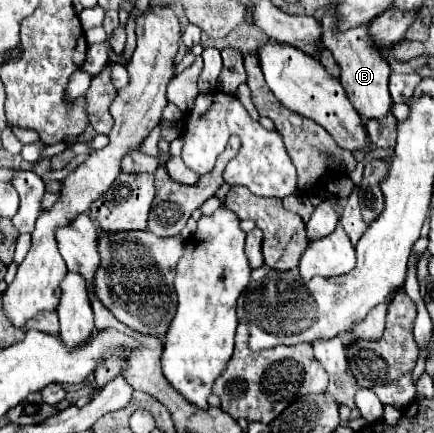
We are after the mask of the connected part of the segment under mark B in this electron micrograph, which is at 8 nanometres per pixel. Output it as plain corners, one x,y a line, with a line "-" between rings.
324,17
322,25
322,43
326,49
332,51
338,67
340,67
340,83
346,89
348,99
352,101
354,109
360,113
362,119
382,119
390,113
392,99
388,93
388,77
390,65
382,59
380,51
368,41
368,29
356,27
348,31
338,31
332,17

